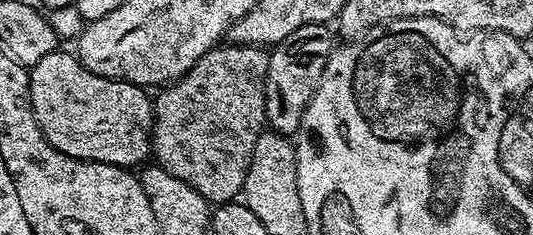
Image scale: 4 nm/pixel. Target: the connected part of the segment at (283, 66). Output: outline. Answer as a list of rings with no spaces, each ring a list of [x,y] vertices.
[[[327,24],[298,27],[298,31],[271,46],[264,85],[265,119],[271,132],[294,135],[300,130],[302,115],[318,83],[322,83],[322,71],[326,71],[326,63],[334,48],[332,33],[328,29],[331,28]]]

